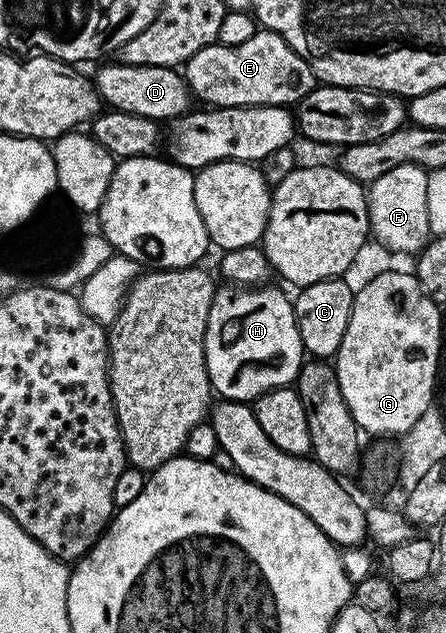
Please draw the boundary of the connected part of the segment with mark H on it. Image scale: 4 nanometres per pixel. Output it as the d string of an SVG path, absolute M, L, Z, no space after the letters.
M222 285L215 290L212 309L208 309L208 325L204 337L206 368L211 388L218 391L223 400L235 403L250 403L264 393L277 387L291 386L297 380L298 371L304 362L304 352L300 341L300 329L296 325L294 304L291 296L285 295L275 285L260 287L240 287Z

